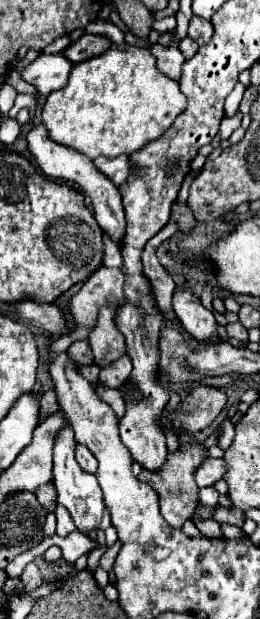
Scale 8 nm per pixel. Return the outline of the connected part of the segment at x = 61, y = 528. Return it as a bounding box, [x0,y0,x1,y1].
[55,505,75,537]

